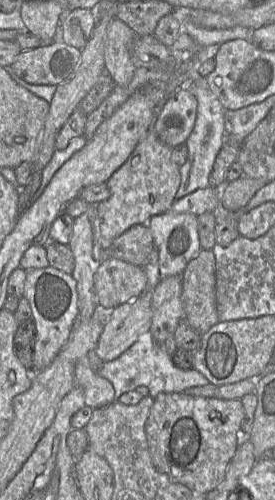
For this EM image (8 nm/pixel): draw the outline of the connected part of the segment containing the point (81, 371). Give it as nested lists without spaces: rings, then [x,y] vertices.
[[[87,357],[80,360],[75,367],[76,384],[85,393],[85,404],[97,409],[116,400],[115,389],[112,383],[93,371]]]

